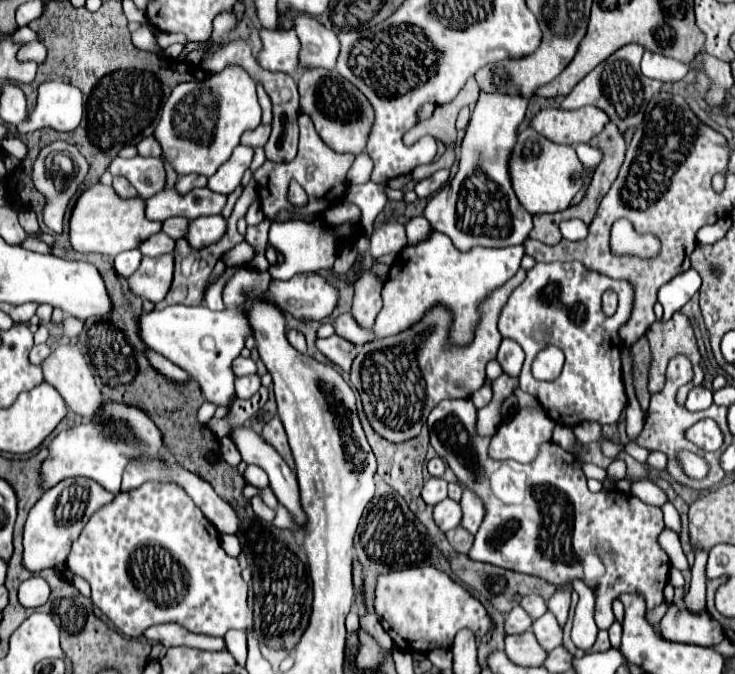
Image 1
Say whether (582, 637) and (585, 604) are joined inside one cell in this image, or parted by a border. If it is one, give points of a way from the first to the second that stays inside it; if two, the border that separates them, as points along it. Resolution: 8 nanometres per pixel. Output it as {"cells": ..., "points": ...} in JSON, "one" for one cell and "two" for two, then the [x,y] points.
{"cells":"one","points":[[583,621]]}

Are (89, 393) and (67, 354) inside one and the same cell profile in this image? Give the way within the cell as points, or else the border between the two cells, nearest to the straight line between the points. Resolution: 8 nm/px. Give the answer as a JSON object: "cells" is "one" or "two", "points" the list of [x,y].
{"cells":"one","points":[[81,382]]}

